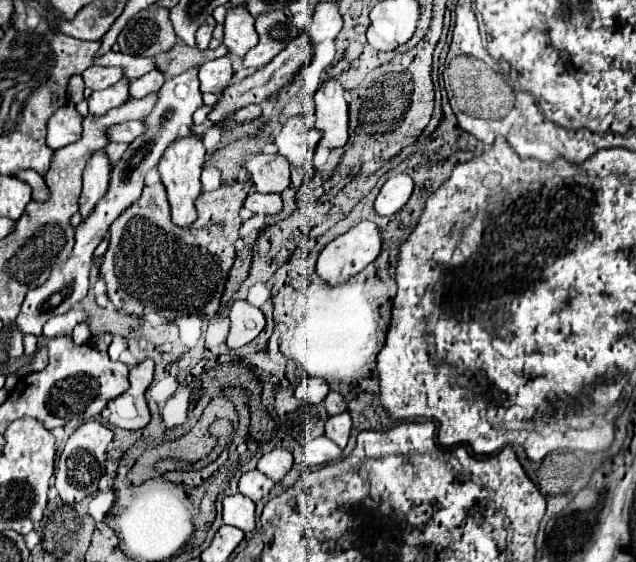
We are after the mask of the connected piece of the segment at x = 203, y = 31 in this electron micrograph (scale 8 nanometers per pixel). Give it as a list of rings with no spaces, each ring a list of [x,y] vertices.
[[[208,16],[208,18],[204,20],[204,24],[198,28],[198,32],[196,32],[196,44],[202,46],[202,50],[208,48],[208,42],[210,42],[210,38],[212,38],[212,30],[214,30],[214,26],[216,26],[214,18]]]

